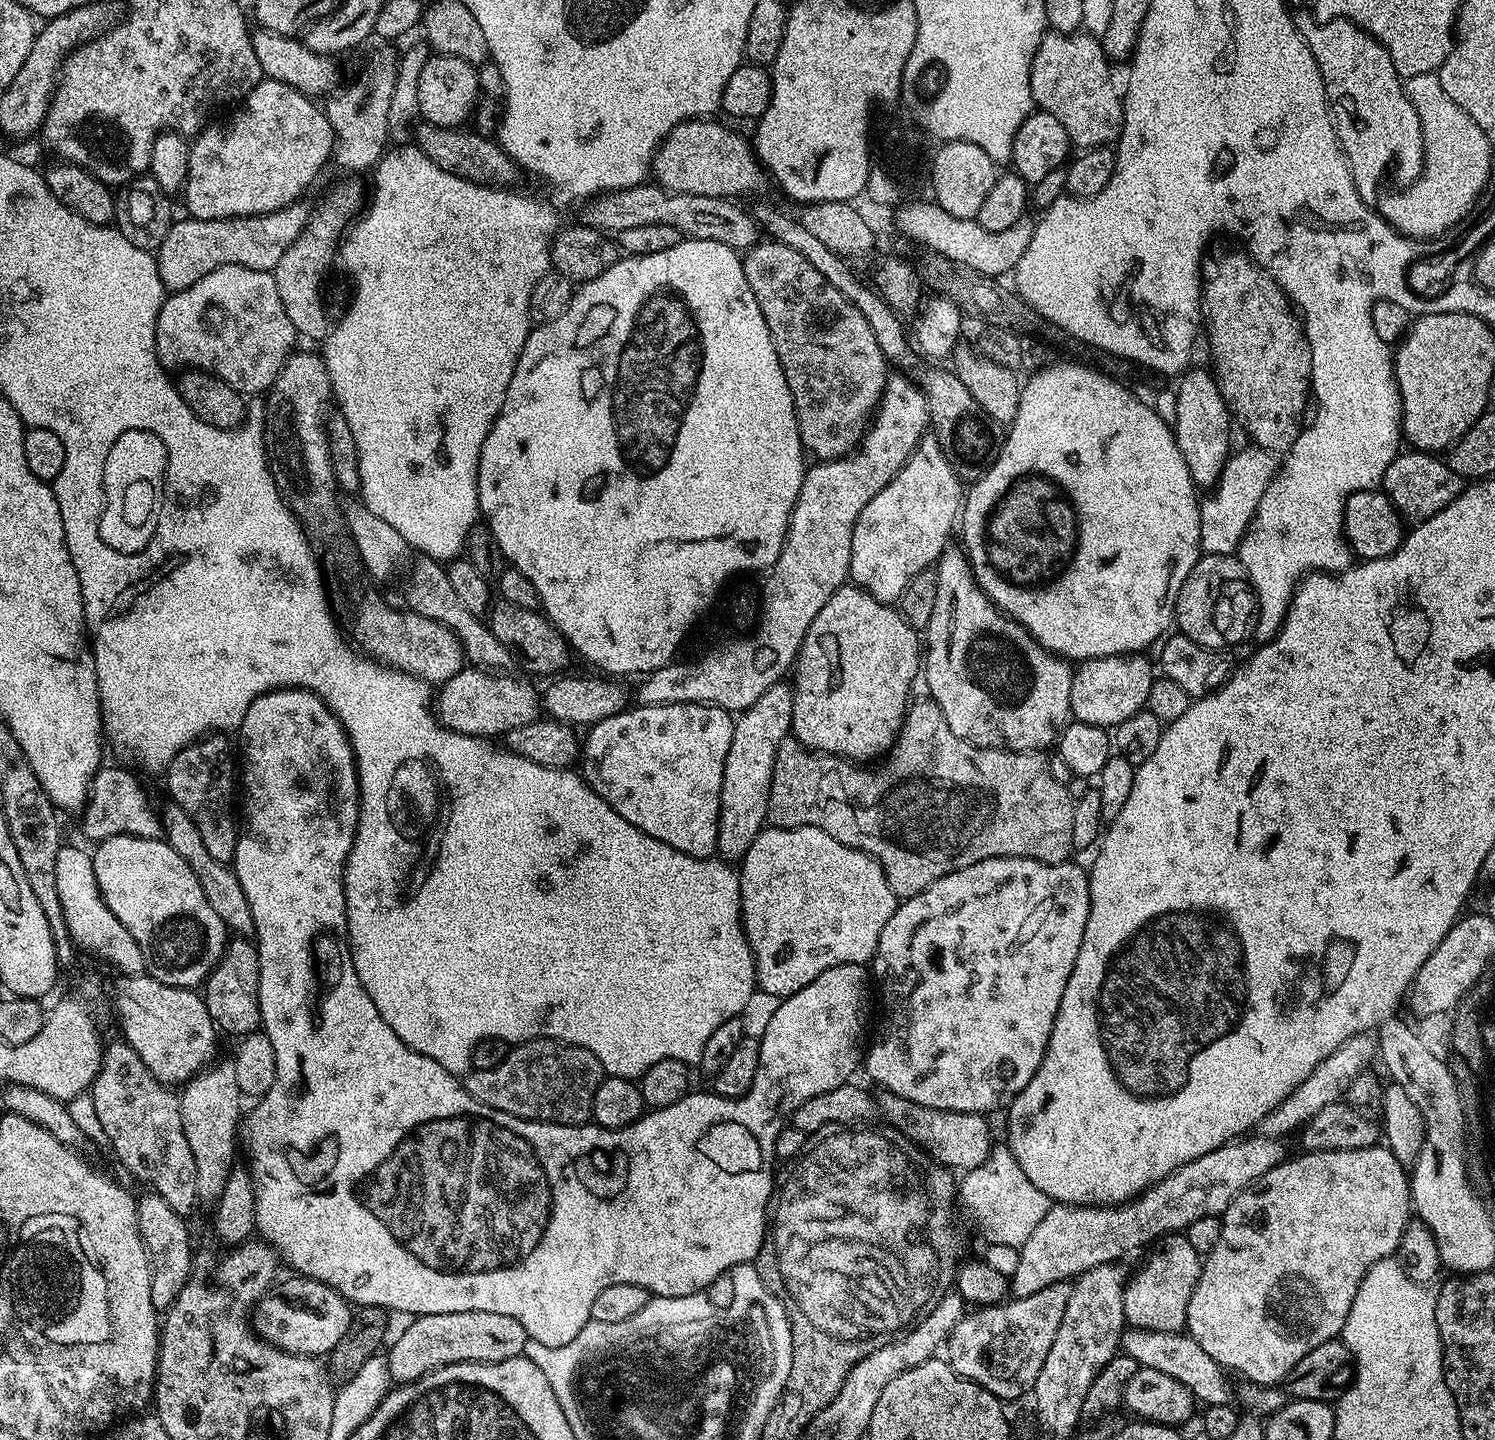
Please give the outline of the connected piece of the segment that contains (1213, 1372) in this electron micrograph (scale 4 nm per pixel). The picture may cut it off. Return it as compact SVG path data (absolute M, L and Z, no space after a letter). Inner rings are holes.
M1125 1327L1124 1333L1120 1336L1119 1351L1125 1356L1134 1358L1142 1368L1158 1370L1162 1374L1170 1374L1170 1378L1186 1386L1190 1394L1195 1396L1201 1405L1227 1404L1233 1399L1234 1390L1228 1385L1229 1375L1225 1369L1220 1367L1194 1338L1179 1332L1154 1332L1142 1330L1141 1328Z

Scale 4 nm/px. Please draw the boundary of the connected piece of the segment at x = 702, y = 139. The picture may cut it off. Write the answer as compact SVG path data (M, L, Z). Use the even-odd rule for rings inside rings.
M697 118L684 120L678 126L668 131L668 137L656 148L652 155L651 175L655 183L678 194L702 194L703 196L723 196L725 198L740 198L756 192L766 181L766 172L759 160L753 145L744 136L731 132L724 124L719 124L716 118Z

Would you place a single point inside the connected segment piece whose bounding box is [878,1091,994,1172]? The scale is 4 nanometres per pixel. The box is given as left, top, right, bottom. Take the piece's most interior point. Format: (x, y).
(963, 1140)

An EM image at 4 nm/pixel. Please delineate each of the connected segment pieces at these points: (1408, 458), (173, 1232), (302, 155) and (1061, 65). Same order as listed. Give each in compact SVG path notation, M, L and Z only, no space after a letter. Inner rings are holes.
M1404 450L1397 454L1390 466L1386 466L1386 474L1382 481L1382 491L1400 511L1401 517L1413 525L1434 518L1434 514L1450 506L1450 502L1454 502L1454 498L1458 498L1458 494L1463 492L1465 487L1465 477L1450 470L1448 463L1439 455L1419 450Z
M148 1190L145 1191L145 1196L142 1195L137 1199L136 1202L136 1217L138 1218L138 1230L140 1231L140 1237L142 1238L142 1242L144 1243L144 1249L146 1250L146 1254L148 1255L148 1261L150 1262L150 1270L152 1271L152 1277L150 1278L150 1298L154 1302L154 1306L157 1310L166 1310L172 1305L173 1302L178 1298L178 1294L182 1290L182 1286L186 1286L186 1282L190 1278L190 1274L192 1273L192 1265L194 1263L194 1247L192 1248L192 1236L188 1233L188 1223L189 1221L185 1219L185 1217L179 1216L174 1209L170 1207L168 1203L166 1203L166 1198L162 1198L157 1194L157 1192Z
M267 78L261 80L236 110L232 120L225 124L209 123L191 141L182 197L188 207L187 215L193 220L261 216L282 210L297 203L303 197L300 195L319 178L320 171L332 160L332 149L336 147L336 129L330 126L328 115L313 97L303 96L298 90L286 86L286 82Z
M1049 31L1042 39L1032 59L1030 70L1030 90L1033 105L1041 112L1054 114L1062 126L1066 126L1066 134L1077 149L1103 148L1120 139L1120 127L1124 124L1124 105L1118 88L1112 85L1112 72L1108 55L1099 39L1094 35L1087 36L1087 31L1054 32Z

